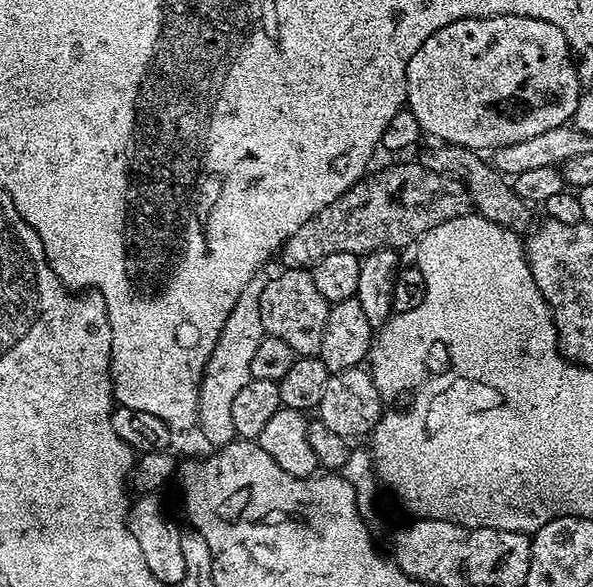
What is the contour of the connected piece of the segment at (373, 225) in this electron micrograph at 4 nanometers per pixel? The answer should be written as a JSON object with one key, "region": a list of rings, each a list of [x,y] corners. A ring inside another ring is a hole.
{"region":[[[402,162],[399,166],[390,166],[387,170],[380,171],[379,174],[374,173],[367,173],[355,186],[348,188],[348,192],[344,192],[339,198],[332,200],[332,204],[328,204],[328,208],[320,208],[320,212],[316,212],[316,216],[312,216],[312,220],[300,224],[300,228],[296,228],[293,236],[287,242],[282,243],[280,259],[282,258],[281,265],[285,269],[301,270],[313,267],[314,263],[324,260],[324,256],[328,256],[332,252],[352,252],[361,256],[370,254],[373,250],[401,251],[402,246],[413,247],[419,238],[426,235],[423,230],[414,230],[414,226],[418,226],[418,222],[414,222],[414,214],[410,214],[410,201],[407,198],[412,187],[418,186],[418,182],[426,182],[426,178],[430,178],[429,165],[422,163],[421,166],[418,162]]]}

